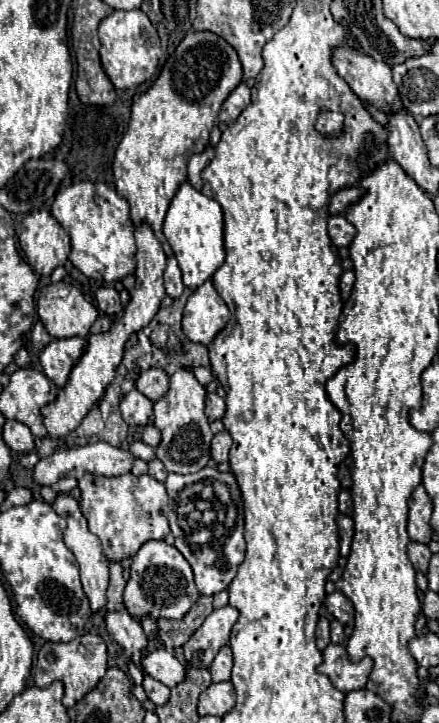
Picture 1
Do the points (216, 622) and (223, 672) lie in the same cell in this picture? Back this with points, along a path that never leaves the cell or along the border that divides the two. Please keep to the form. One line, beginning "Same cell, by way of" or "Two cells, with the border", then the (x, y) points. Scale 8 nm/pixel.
Two cells, with the border (209, 668), (217, 653), (225, 645), (229, 644)

